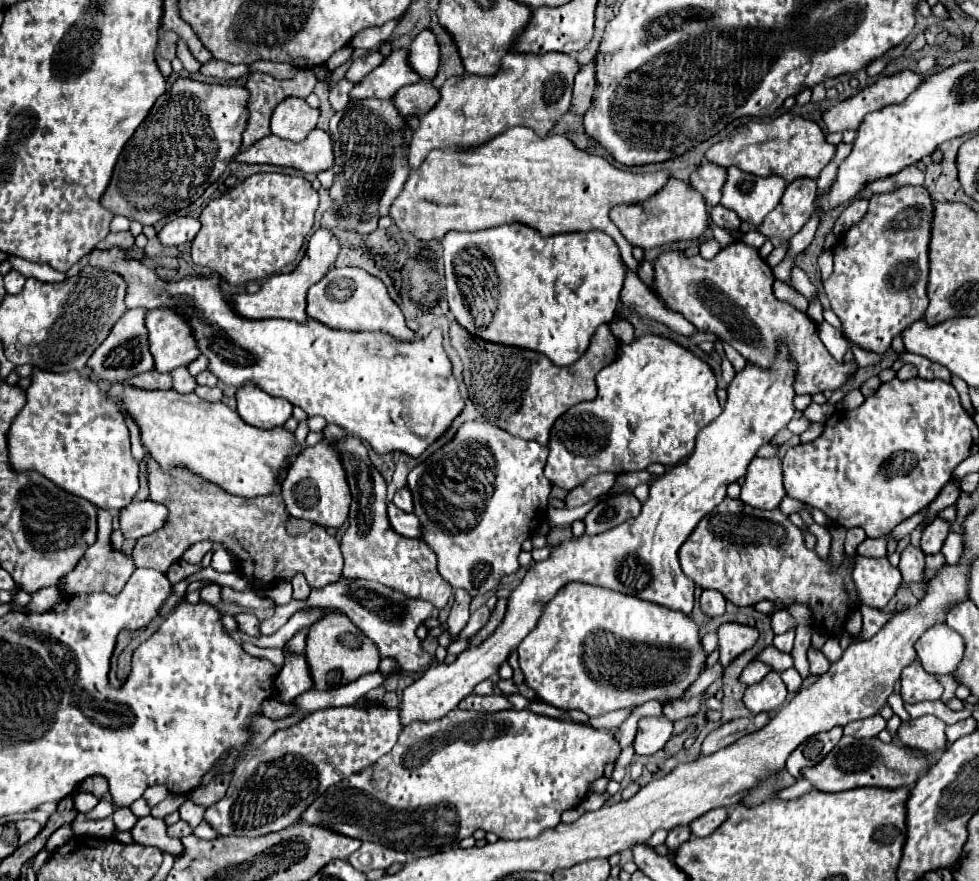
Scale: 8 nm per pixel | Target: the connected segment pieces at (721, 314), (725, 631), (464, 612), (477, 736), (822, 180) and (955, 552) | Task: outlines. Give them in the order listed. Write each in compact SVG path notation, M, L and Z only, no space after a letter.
M733 242L731 246L725 246L713 260L703 260L701 256L685 256L681 252L665 252L655 258L653 270L655 270L655 276L651 282L651 292L669 310L685 316L699 332L713 332L721 336L749 362L757 362L761 366L767 366L769 362L773 362L773 346L777 346L777 334L785 334L785 342L789 342L789 350L799 366L799 372L795 378L795 390L799 394L817 394L817 392L827 392L827 390L833 392L841 388L851 378L851 374L859 368L855 360L837 362L819 340L817 326L813 324L813 320L805 312L799 312L793 304L779 302L773 296L771 278L769 278L769 274L773 272L767 266L767 262L761 260L757 248L753 246L747 246L743 242Z
M723 624L717 630L717 634L719 634L719 652L723 666L729 666L739 654L753 648L759 638L757 628L743 624Z
M455 590L455 602L453 602L451 614L445 622L445 628L451 634L451 642L455 642L459 638L461 630L465 628L465 624L469 620L469 602L471 602L471 596L465 594L465 590Z
M455 708L453 712L449 712L447 716L433 720L433 722L415 722L409 724L401 730L397 744L391 748L391 752L387 752L385 756L379 758L377 764L367 766L365 770L361 770L359 774L351 774L349 778L337 782L335 786L329 788L329 794L321 794L317 796L307 810L301 814L299 822L303 824L313 824L313 826L323 826L331 832L343 834L347 838L357 838L361 842L375 842L399 852L405 852L409 858L419 858L419 856L429 856L435 852L447 852L451 850L457 842L461 842L463 838L473 836L475 830L485 830L485 832L493 832L503 840L523 840L523 838L537 838L543 830L547 828L555 828L561 822L561 814L567 808L579 806L583 802L583 798L587 796L591 782L595 782L599 776L603 776L603 766L607 762L615 762L621 746L615 742L613 738L613 730L595 730L587 724L577 724L577 722L569 722L569 720L555 720L555 718L547 718L547 716L539 716L533 714L529 710L503 710L503 712L493 712L493 714L485 714L485 712L469 712L469 710L461 710Z
M831 162L831 164L821 172L821 176L819 176L819 180L817 180L819 192L825 192L825 190L833 184L835 176L837 176L837 164L835 164L835 162Z
M949 532L945 544L943 544L943 556L945 556L945 564L947 566L953 566L961 560L961 554L963 554L963 536L957 534L957 532Z

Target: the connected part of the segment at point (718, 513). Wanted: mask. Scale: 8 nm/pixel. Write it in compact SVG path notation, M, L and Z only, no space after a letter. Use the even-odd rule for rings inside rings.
M725 498L725 500L723 500L723 502L721 502L711 514L703 516L701 522L697 524L697 528L689 534L687 542L679 548L679 562L681 562L683 572L685 572L685 574L687 574L697 586L701 586L701 588L713 588L713 590L721 592L721 594L725 596L725 600L733 602L735 606L753 606L753 604L757 604L759 600L771 600L771 602L775 604L773 612L777 612L777 610L787 610L787 608L793 606L793 604L805 604L805 606L811 610L811 616L813 616L813 628L817 628L817 630L819 630L821 634L825 634L825 636L837 636L837 634L843 630L849 612L855 610L855 608L861 604L859 594L857 594L857 590L855 590L855 584L853 584L853 580L851 580L851 572L853 572L853 564L855 564L855 556L849 558L849 556L845 554L843 562L841 562L837 568L833 568L833 564L831 564L829 558L819 558L815 550L809 550L809 548L805 546L803 532L801 532L797 526L793 526L793 522L789 520L789 516L785 516L779 508L775 508L775 510L757 510L757 508L753 508L753 506L743 506L741 500Z

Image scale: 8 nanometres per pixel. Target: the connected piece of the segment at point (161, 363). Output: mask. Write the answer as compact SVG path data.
M167 308L147 312L145 326L149 330L149 348L159 372L171 372L191 364L199 354L199 346L189 322Z

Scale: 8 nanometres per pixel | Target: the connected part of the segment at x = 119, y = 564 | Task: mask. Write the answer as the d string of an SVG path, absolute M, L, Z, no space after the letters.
M99 510L97 516L97 524L99 524L99 532L97 532L97 542L93 546L89 546L89 550L83 554L83 558L77 562L77 566L65 574L57 584L55 590L65 588L65 592L69 596L75 594L93 594L93 592L107 592L107 594L119 594L123 590L123 586L127 584L131 572L135 570L133 562L129 562L129 556L117 552L111 548L109 536L111 536L111 524L113 524L113 514L109 510Z

